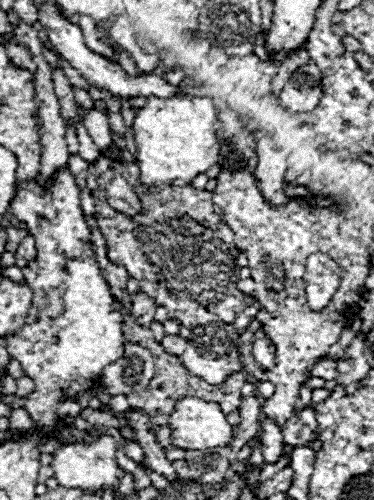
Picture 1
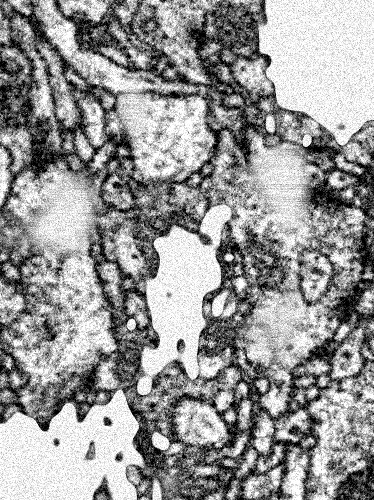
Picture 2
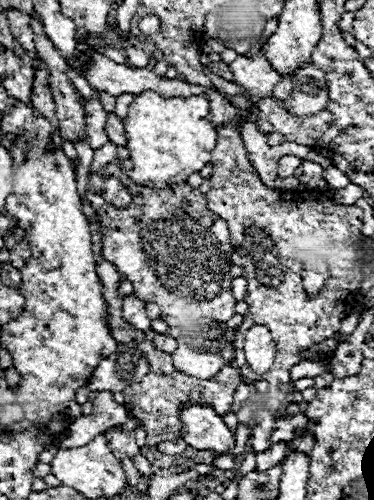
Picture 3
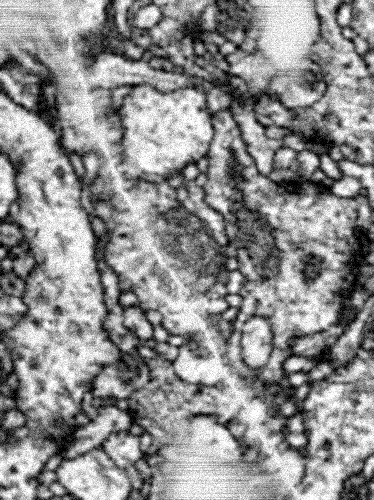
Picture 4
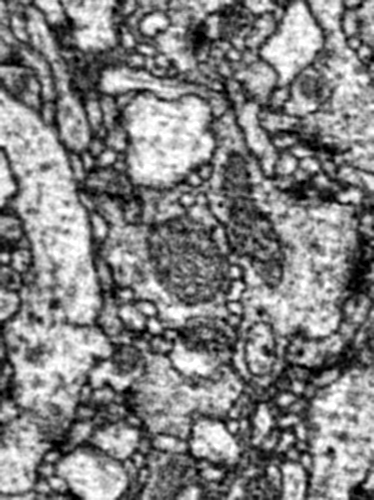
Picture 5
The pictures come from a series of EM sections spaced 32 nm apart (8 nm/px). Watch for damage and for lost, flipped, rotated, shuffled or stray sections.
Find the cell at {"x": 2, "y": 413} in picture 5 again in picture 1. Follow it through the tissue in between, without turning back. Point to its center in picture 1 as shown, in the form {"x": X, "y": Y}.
{"x": 21, "y": 420}

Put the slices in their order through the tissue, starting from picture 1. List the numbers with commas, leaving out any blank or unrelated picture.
1, 2, 3, 4, 5

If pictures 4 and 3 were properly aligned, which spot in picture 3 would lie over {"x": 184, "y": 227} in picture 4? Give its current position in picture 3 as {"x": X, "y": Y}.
{"x": 188, "y": 234}

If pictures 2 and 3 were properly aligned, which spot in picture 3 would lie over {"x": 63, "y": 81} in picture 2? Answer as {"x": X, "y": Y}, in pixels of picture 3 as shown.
{"x": 63, "y": 81}

